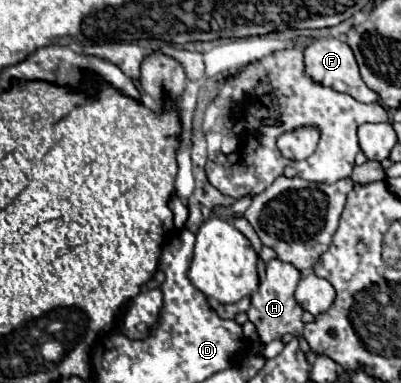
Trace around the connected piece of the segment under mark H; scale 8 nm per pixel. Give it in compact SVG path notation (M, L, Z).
M271 259L267 263L267 277L259 285L259 289L251 295L251 307L247 311L249 321L255 323L257 333L263 343L271 343L273 339L281 339L285 333L293 333L295 337L303 335L303 321L301 321L303 309L293 297L299 279L301 279L301 273L291 263L285 263L279 259Z

